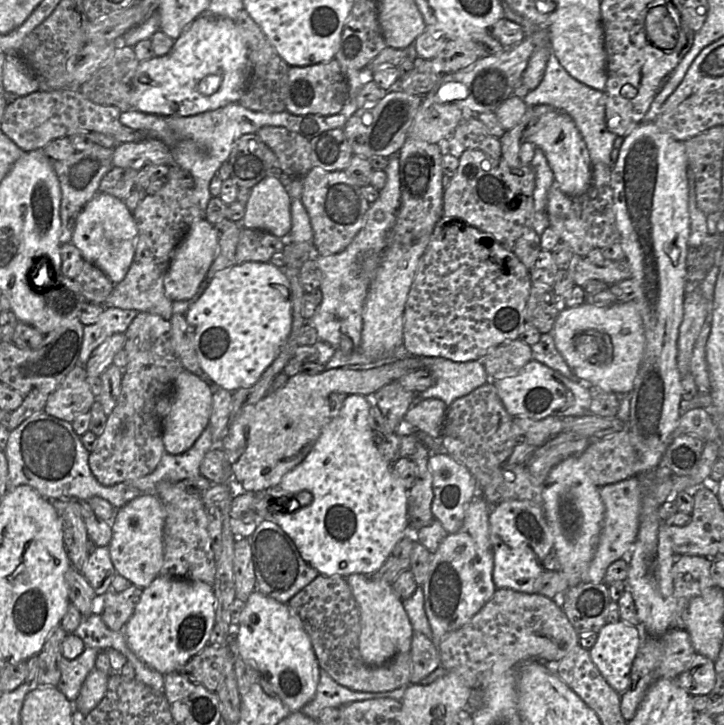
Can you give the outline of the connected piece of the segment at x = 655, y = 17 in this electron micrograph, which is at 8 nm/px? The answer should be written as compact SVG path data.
M665 6L651 8L645 18L645 30L652 46L673 51L677 44L677 28Z

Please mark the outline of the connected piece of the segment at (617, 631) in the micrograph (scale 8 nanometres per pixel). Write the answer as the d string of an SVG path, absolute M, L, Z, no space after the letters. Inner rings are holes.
M622 620L606 623L589 649L590 657L608 684L619 694L630 685L630 673L637 655L643 627Z

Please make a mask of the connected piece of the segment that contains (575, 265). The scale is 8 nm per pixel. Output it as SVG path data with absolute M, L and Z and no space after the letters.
M595 248L587 255L573 254L567 264L575 285L584 287L590 280L600 280L607 285L616 284L631 277L627 258L619 261L606 259L602 249Z

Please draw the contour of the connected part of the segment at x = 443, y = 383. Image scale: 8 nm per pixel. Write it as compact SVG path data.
M421 357L421 360L422 368L433 375L435 383L427 390L417 393L417 399L437 398L449 407L458 398L468 395L490 381L482 361L453 362L442 357Z

